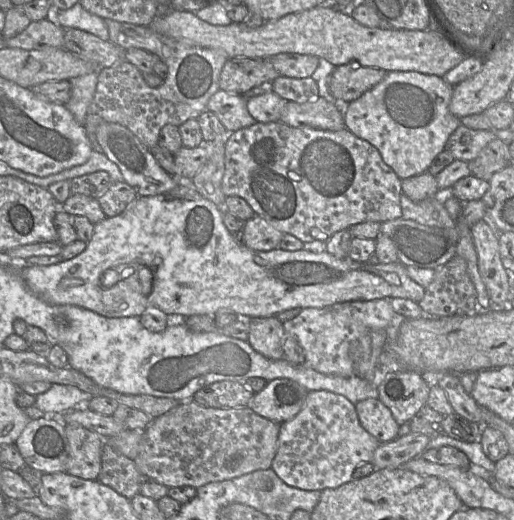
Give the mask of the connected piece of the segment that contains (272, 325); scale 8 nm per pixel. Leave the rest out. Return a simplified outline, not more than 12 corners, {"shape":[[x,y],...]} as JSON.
{"shape":[[248,319],[247,342],[268,359],[282,359],[283,323]]}

